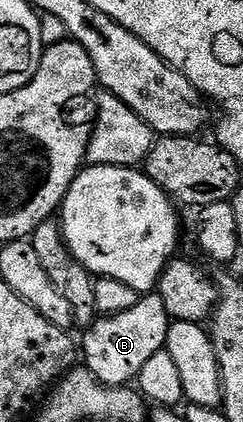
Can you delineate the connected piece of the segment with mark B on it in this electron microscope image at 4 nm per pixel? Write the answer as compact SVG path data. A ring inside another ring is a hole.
M142 295L139 303L128 311L110 317L98 316L97 320L84 330L79 349L83 354L83 365L92 371L95 379L103 385L129 385L136 382L143 363L151 355L162 352L167 339L171 318L163 299L156 295Z

